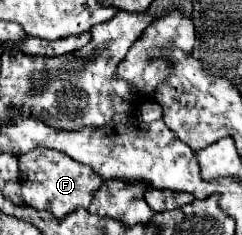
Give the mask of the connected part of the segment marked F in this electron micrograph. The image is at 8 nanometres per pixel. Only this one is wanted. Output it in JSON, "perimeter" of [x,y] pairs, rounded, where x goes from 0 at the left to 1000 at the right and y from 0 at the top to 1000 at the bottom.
{"perimeter":[[[153,626],[103,660],[79,660],[79,736],[87,736],[87,838],[112,872],[145,889],[211,898],[227,923],[269,923],[326,881],[368,881],[384,830],[426,787],[426,762],[384,736],[368,702],[302,685],[252,643]]]}

